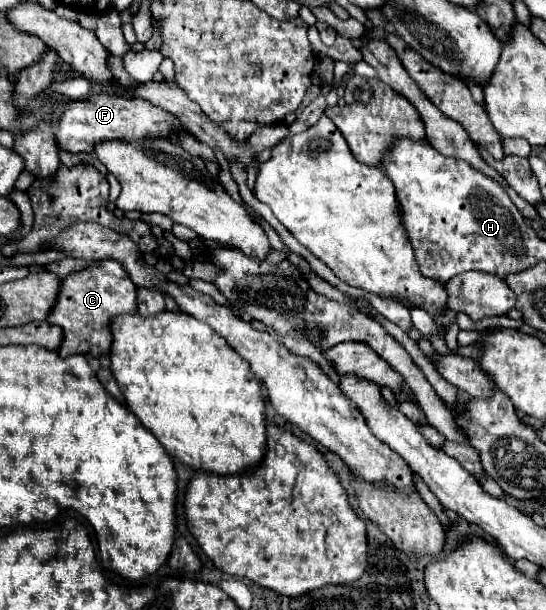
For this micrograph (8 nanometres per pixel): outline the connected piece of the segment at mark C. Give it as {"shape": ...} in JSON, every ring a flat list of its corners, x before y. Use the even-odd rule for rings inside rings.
{"shape":[[103,260,97,268,87,268,83,272,71,272,63,280,61,298,49,314,49,322,65,330,65,344,61,344,59,356,69,358,73,354,81,356,109,356,113,334,111,320,121,314,137,312,137,288,133,286,129,274,117,260]]}

